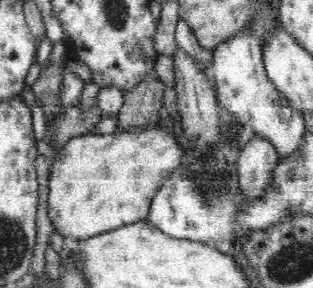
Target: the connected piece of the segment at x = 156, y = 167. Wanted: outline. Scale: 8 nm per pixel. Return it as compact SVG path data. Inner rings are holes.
M154 124L146 130L115 132L115 134L86 133L71 138L56 154L50 170L50 196L48 214L54 228L62 236L74 236L80 241L148 218L149 208L161 184L174 169L181 166L184 148L167 127Z

